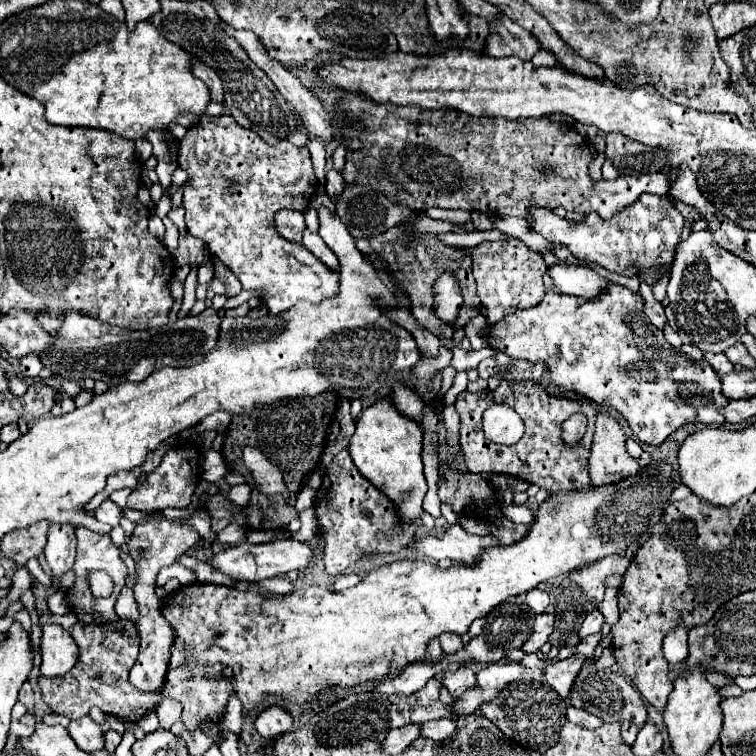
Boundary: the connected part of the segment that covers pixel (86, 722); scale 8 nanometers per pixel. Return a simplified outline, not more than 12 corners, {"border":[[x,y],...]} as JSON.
{"border":[[89,716],[67,730],[81,750],[103,748],[101,726]]}

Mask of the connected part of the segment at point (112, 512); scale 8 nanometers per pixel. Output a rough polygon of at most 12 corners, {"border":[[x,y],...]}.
{"border":[[113,500],[91,512],[99,522],[119,526],[125,516]]}

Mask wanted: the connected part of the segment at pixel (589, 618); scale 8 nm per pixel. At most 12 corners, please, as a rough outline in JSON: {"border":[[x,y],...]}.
{"border":[[593,610],[581,624],[579,638],[599,632],[603,624],[603,614]]}

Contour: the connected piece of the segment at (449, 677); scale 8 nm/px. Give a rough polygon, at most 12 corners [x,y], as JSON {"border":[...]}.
{"border":[[467,666],[443,674],[443,686],[453,698],[473,688],[475,672]]}

